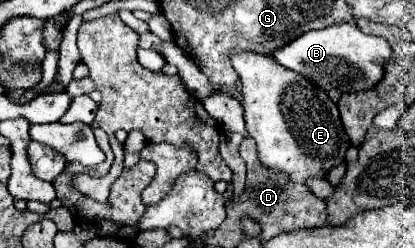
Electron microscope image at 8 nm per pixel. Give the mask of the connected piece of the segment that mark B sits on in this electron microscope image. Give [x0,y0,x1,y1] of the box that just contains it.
[274,24,392,94]

